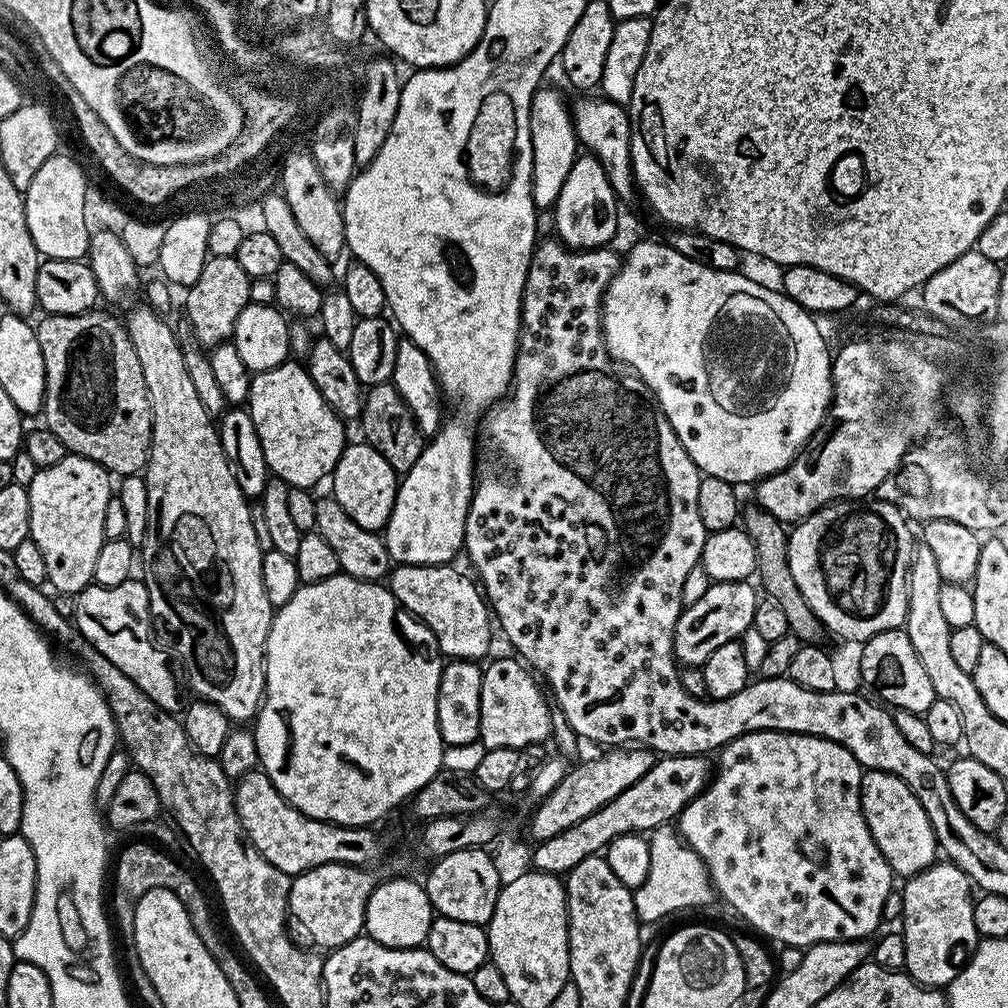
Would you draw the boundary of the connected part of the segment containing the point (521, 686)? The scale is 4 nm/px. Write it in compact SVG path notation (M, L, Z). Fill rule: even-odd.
M519 659L516 660L496 660L489 668L483 669L479 741L485 749L528 750L536 746L532 744L540 744L551 737L552 708L546 699L545 689L538 683L537 677Z

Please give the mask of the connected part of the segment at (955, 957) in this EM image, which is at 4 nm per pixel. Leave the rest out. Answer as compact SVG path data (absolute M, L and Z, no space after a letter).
M937 862L930 868L923 868L915 876L907 877L905 884L908 885L902 888L904 897L902 935L906 950L903 971L926 988L947 989L957 971L968 963L978 943L976 927L974 926L974 910L972 909L974 885L966 873L958 865L951 862Z

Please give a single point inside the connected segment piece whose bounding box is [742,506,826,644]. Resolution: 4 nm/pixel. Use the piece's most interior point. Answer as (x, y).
(770, 536)

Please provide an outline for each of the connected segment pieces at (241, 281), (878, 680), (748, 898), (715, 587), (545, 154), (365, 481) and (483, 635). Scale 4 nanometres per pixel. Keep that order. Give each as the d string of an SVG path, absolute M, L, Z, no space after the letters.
M209 255L202 266L202 274L198 274L198 282L187 289L184 300L183 315L190 322L196 341L205 349L211 350L217 344L231 341L232 331L238 322L238 314L250 303L250 286L252 280L238 266L235 256Z
M904 628L874 634L869 640L863 641L862 648L860 676L877 692L875 695L885 705L921 714L930 710L931 704L937 700L935 690L922 662L918 662L918 654L914 654L914 646Z
M747 732L737 740L731 740L725 748L719 749L719 756L720 768L718 764L712 779L708 781L708 787L680 811L678 831L684 843L702 858L707 879L714 892L749 924L747 927L757 928L752 930L761 937L769 936L770 939L777 940L777 945L800 949L835 940L864 940L876 927L881 927L884 903L894 890L894 873L866 826L866 818L860 805L862 769L854 754L850 754L850 750L846 750L841 744L833 744L831 740L824 740L821 736L807 736L797 732Z
M735 580L729 584L709 583L706 594L702 594L698 602L687 605L681 611L672 639L672 655L681 665L703 666L710 654L718 650L718 646L726 646L726 642L739 640L744 631L752 627L758 592L750 585L748 580Z
M541 86L533 92L528 121L532 139L532 200L537 209L551 209L558 194L562 194L566 174L570 174L570 166L574 166L578 155L576 123L572 121L570 104L564 101L563 94L547 86Z
M363 442L349 443L338 458L330 483L332 496L347 519L358 522L358 526L367 532L379 533L388 527L388 519L396 501L398 473L392 469L390 462L386 462L386 458L382 458L382 454L378 454L378 450L374 450L374 446Z
M429 562L393 567L390 572L390 591L403 611L405 608L410 615L417 616L432 631L445 657L479 661L492 644L494 624L490 619L490 608L473 577L463 576L448 566L444 562Z

